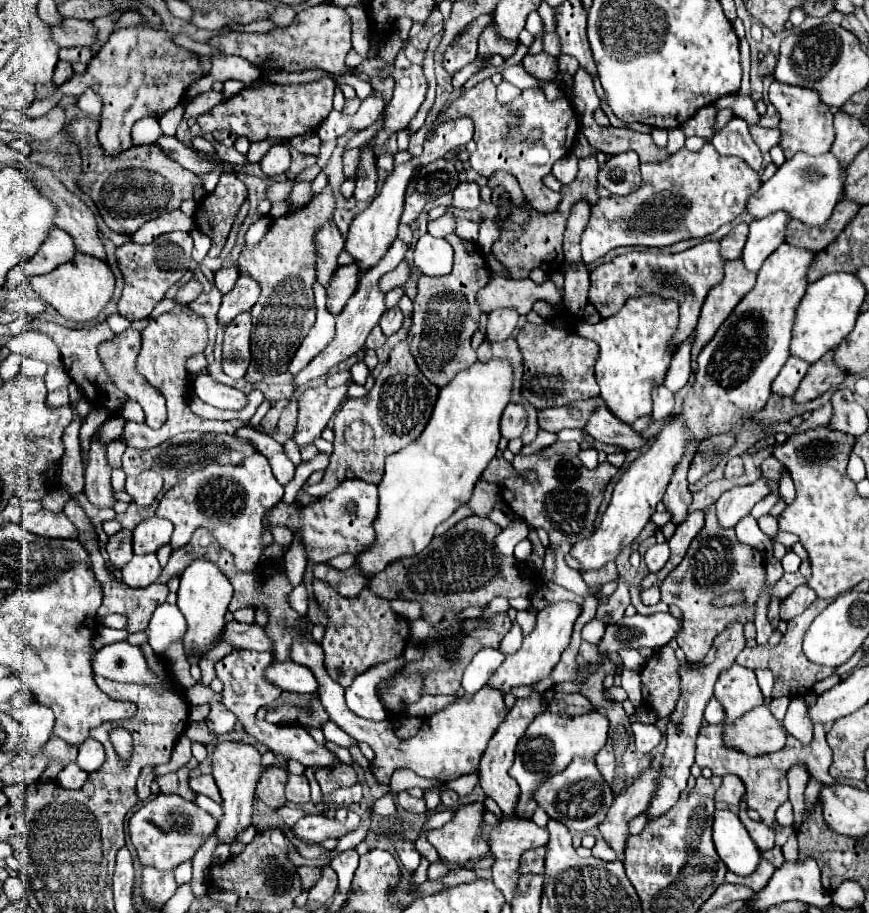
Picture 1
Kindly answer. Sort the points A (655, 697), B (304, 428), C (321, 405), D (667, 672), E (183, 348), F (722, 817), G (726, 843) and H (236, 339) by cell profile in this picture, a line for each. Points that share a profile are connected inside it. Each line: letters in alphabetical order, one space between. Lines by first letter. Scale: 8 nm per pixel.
A D
B C
E
F G
H

